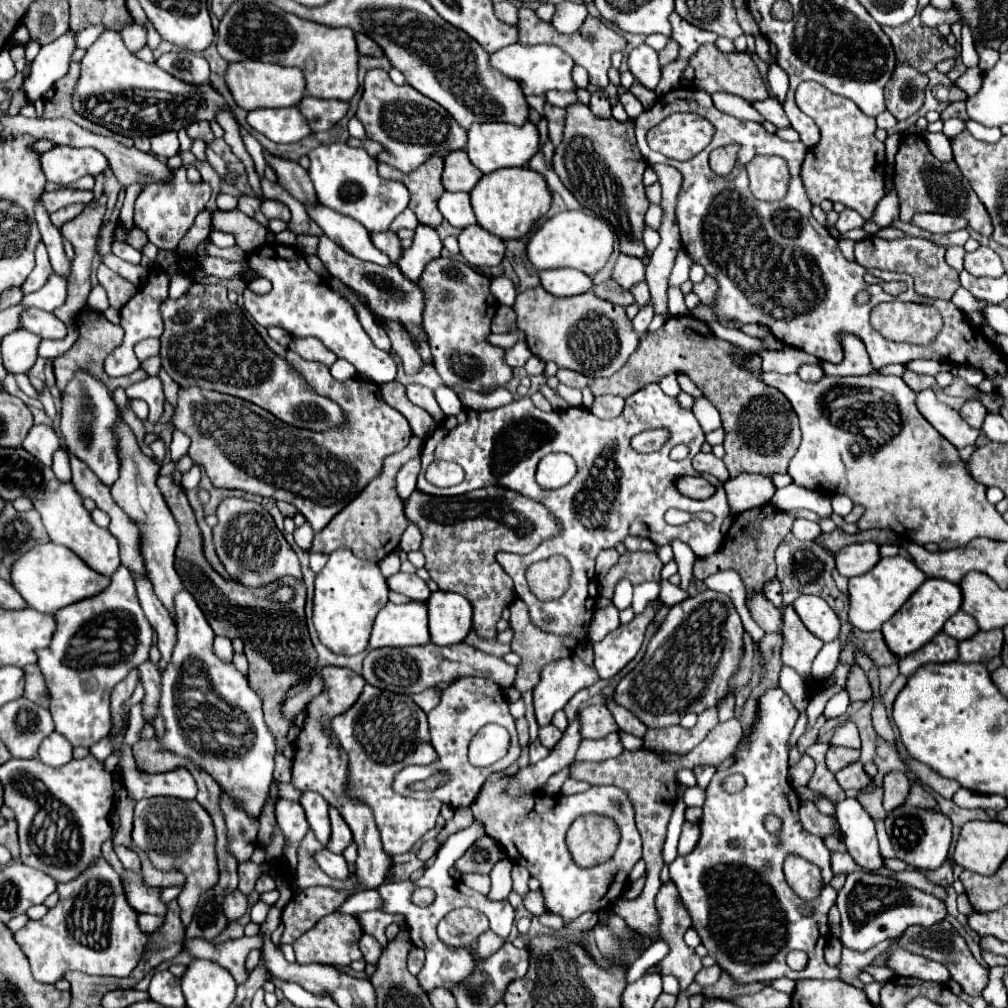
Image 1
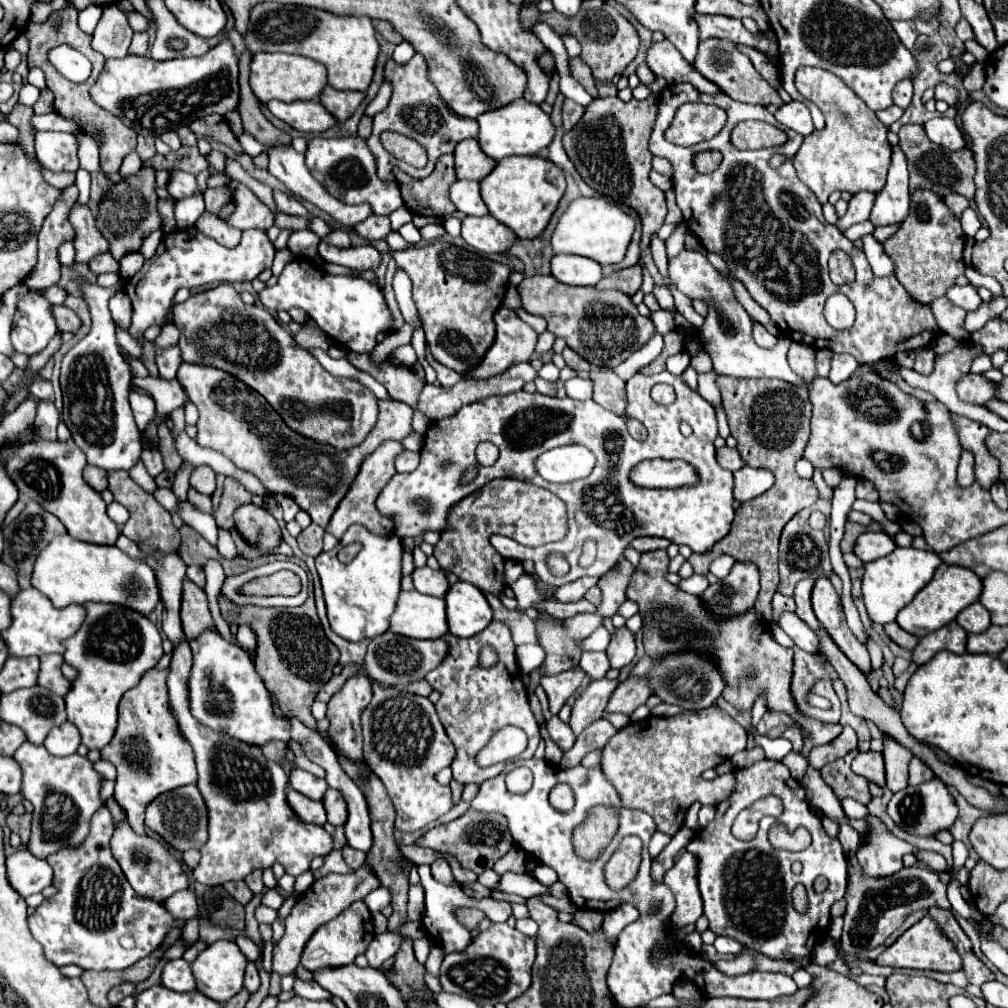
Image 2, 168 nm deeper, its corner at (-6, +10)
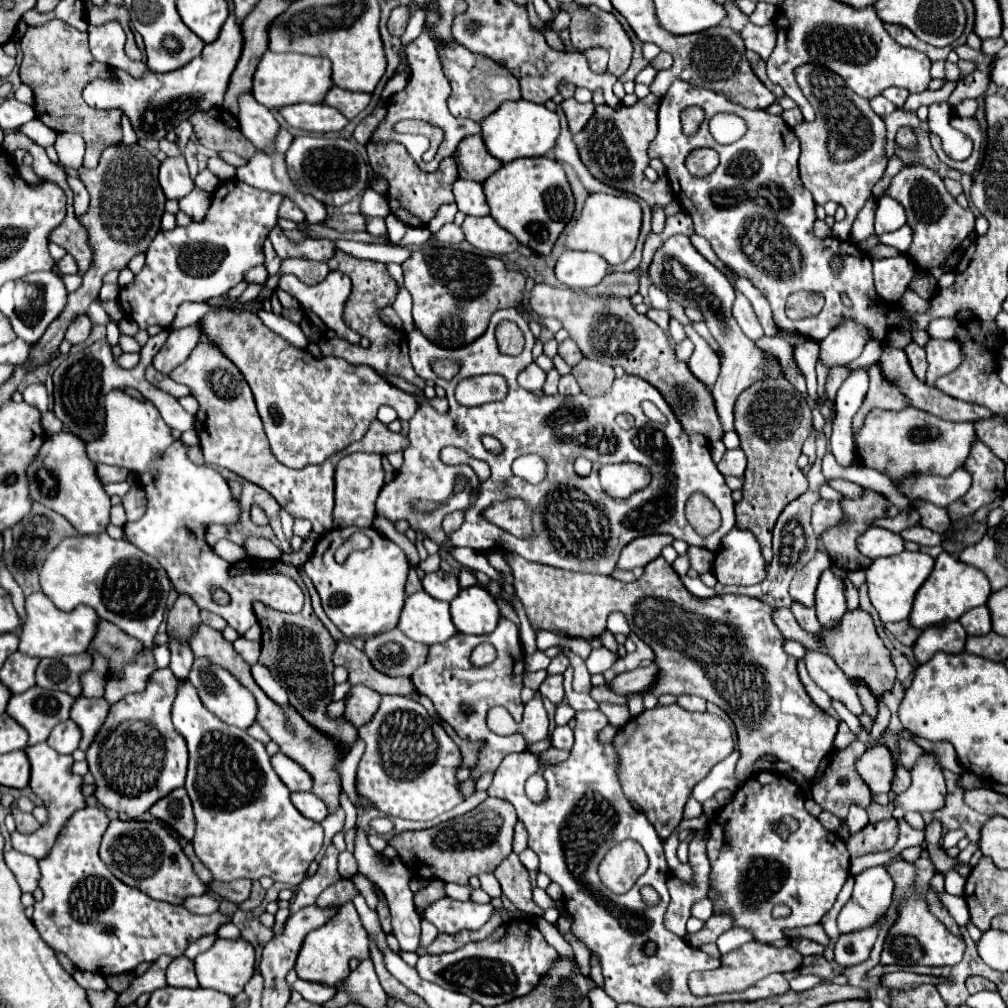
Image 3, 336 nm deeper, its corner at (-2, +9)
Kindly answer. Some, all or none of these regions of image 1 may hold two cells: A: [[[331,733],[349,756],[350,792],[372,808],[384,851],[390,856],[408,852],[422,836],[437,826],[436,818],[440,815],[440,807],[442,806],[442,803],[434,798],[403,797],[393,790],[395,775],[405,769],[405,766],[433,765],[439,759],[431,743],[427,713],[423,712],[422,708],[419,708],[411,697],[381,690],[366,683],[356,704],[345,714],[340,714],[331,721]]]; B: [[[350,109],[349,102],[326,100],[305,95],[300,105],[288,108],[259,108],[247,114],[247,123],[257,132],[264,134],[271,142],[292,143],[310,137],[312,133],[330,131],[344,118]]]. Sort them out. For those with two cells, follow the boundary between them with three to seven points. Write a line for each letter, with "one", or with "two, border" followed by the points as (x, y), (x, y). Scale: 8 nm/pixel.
A: one
B: two, border (298, 107), (299, 112), (313, 132)

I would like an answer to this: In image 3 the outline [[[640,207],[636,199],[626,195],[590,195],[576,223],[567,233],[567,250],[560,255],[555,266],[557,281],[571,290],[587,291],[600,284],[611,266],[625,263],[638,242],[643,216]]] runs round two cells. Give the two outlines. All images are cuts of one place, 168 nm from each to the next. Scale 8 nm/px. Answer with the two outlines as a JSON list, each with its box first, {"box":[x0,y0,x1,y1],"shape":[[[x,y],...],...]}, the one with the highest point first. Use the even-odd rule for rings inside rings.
[{"box":[566,193,642,266],"shape":[[[594,193],[585,201],[584,209],[566,236],[567,250],[589,251],[604,258],[610,266],[625,263],[638,242],[642,226],[642,208],[636,199],[626,195]]]},{"box":[555,250,609,291],"shape":[[[566,250],[555,266],[557,281],[575,291],[587,291],[599,285],[609,274],[609,265],[597,253],[589,251]]]}]

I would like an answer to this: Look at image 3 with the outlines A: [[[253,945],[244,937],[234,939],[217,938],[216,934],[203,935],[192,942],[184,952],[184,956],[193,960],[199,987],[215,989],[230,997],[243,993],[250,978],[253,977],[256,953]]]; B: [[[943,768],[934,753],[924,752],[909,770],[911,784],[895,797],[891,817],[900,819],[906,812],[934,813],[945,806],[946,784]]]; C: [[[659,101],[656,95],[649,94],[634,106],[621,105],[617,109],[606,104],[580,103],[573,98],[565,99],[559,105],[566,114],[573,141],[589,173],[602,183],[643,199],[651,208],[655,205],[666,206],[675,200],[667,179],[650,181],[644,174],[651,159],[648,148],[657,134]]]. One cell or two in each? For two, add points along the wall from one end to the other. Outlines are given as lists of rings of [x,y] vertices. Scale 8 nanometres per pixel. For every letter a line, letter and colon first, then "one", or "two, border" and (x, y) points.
A: two, border (216, 937), (212, 944), (193, 960)
B: one
C: two, border (597, 106), (587, 123), (578, 132), (573, 134)

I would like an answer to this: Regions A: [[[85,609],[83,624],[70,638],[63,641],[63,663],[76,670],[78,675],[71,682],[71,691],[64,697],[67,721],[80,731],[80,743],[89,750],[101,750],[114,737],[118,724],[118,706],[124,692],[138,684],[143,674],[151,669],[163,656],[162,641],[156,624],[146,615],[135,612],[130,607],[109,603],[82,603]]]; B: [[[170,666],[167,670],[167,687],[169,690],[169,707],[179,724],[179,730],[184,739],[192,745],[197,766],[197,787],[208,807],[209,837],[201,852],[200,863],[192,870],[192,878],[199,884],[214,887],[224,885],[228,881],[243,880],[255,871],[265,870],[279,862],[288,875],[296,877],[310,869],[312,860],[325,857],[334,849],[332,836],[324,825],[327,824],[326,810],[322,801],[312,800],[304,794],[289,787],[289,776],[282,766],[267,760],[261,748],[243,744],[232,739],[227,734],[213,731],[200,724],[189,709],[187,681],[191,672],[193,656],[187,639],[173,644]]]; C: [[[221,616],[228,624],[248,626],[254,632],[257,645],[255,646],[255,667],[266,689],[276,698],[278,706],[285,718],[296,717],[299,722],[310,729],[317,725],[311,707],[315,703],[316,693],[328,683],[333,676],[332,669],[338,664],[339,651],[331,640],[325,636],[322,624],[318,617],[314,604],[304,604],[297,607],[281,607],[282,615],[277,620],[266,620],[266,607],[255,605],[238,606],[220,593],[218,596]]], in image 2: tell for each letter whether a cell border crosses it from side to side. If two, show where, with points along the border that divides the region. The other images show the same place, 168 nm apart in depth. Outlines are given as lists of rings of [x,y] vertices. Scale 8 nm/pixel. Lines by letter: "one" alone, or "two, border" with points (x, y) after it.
A: one
B: two, border (289, 787), (286, 790), (286, 800), (293, 813), (305, 822), (316, 823), (322, 827)
C: one

